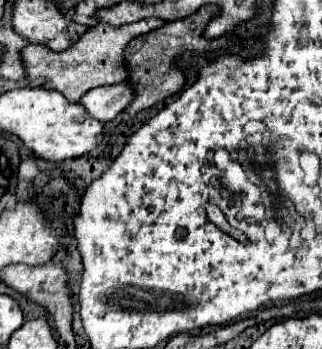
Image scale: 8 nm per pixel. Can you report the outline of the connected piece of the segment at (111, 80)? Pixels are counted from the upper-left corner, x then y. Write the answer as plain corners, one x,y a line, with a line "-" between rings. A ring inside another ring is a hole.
145,18
133,24
125,26
107,26
107,24
97,24
85,32
79,42
73,48
67,48
63,52
53,52
45,44
31,44
23,50
23,64
27,70
27,78
35,80
37,76
45,76
49,82
45,84
49,90
59,90
69,102
79,102
81,96
97,86
105,84
115,84
123,82
129,78
129,72
125,68
125,48
127,44
143,36
155,28
165,24
161,18

